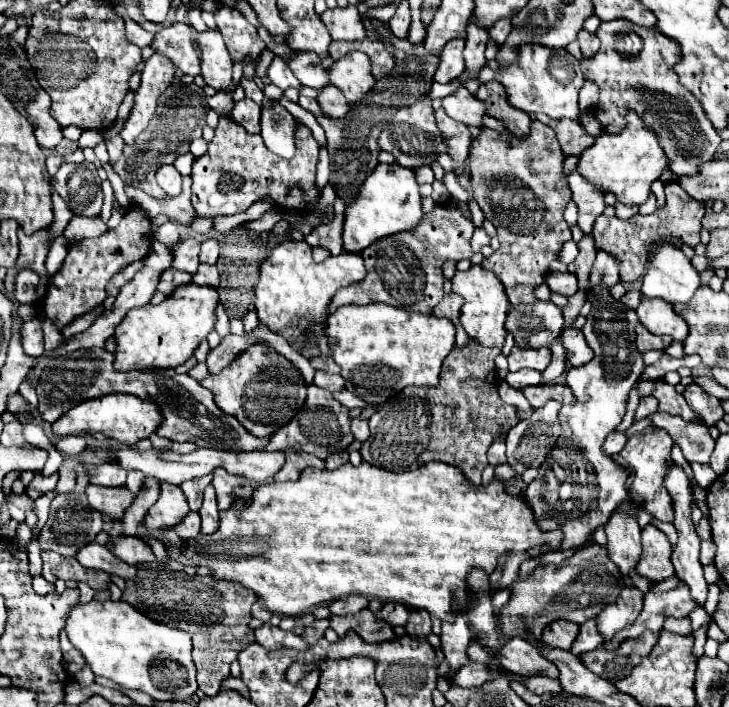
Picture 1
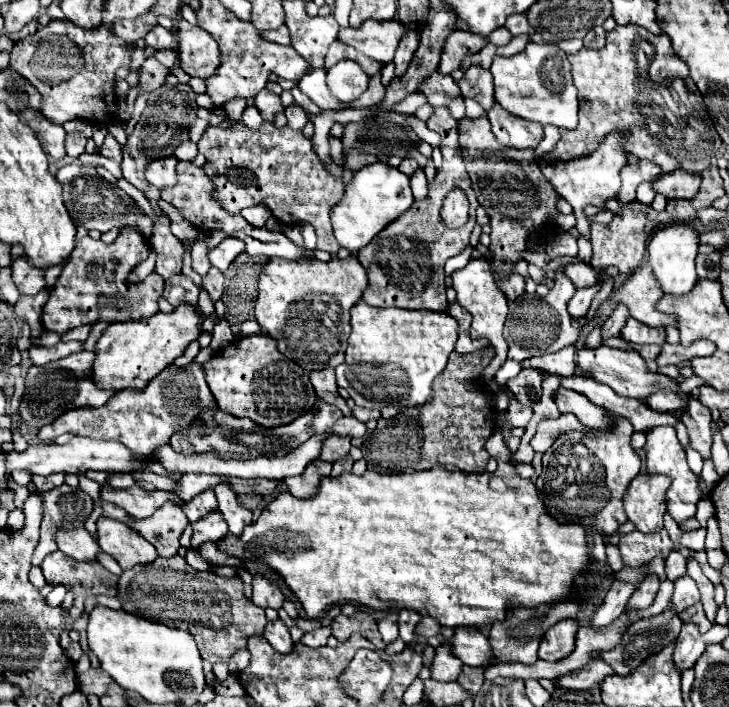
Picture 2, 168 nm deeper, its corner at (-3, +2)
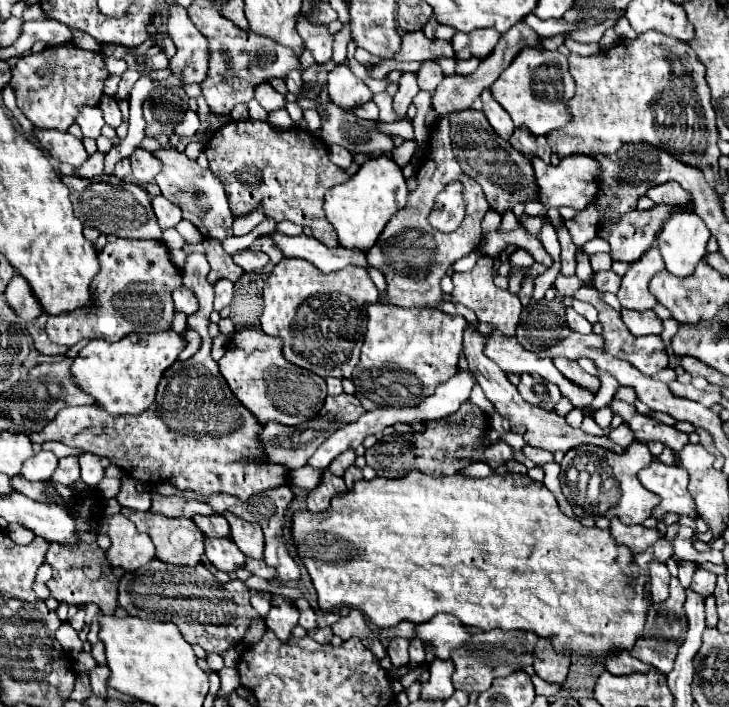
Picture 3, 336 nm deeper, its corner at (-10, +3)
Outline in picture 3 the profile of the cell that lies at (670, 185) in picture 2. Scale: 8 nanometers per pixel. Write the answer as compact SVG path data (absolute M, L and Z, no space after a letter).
M674 181L656 185L656 187L652 187L650 191L646 191L646 195L648 195L656 205L666 203L666 205L670 205L670 207L674 207L674 209L684 207L686 203L690 203L690 195L688 195L678 183L674 183Z

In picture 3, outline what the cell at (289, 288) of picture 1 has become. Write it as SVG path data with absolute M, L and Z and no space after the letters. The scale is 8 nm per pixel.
M282 259L270 273L264 285L264 313L260 317L262 331L284 341L284 357L320 377L340 377L350 379L354 367L358 365L358 355L362 347L362 335L366 333L366 303L376 303L380 293L372 283L370 275L362 267L346 267L334 273L322 273L312 263L304 259Z

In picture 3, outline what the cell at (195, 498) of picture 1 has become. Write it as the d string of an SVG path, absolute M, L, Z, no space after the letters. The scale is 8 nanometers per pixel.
M196 515L192 519L198 529L206 535L206 537L222 537L222 539L228 539L230 537L230 527L228 527L228 521L224 519L224 515L212 515L212 517L202 517L202 515Z

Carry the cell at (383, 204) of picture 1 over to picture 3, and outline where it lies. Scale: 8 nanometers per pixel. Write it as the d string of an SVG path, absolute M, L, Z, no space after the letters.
M382 155L368 159L346 183L328 189L324 195L324 213L342 247L368 251L376 243L390 217L394 217L406 205L406 197L408 189L402 169L390 157Z

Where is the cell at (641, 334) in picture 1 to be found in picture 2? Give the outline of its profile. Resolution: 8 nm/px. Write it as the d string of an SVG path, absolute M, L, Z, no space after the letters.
M629 318L625 328L621 330L621 338L625 338L627 342L633 344L657 344L663 346L665 344L665 328L647 328L645 324L639 324L635 318Z

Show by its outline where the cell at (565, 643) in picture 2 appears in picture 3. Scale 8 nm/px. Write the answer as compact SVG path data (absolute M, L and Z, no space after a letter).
M540 639L534 647L534 673L548 681L562 685L570 667L570 655L568 653L556 653L554 647L548 643L548 639Z

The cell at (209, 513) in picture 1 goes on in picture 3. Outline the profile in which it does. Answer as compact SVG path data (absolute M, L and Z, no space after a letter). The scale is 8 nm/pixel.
M206 537L204 545L206 545L208 561L224 573L234 573L236 569L244 567L244 563L246 563L246 557L242 555L242 551L238 551L238 547L232 539L210 539L210 537Z

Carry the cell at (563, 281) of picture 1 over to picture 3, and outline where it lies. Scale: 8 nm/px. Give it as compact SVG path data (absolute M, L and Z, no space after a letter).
M612 269L610 271L600 271L594 277L594 287L598 291L608 291L608 293L616 293L620 287L620 275L616 275Z

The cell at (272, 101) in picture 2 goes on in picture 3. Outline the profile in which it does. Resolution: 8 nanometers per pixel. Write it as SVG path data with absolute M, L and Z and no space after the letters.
M260 83L254 91L254 99L266 109L266 111L276 111L282 109L286 105L286 97L280 95L278 91L274 91L274 87L270 83Z

